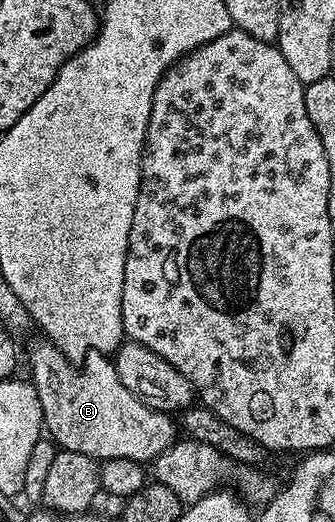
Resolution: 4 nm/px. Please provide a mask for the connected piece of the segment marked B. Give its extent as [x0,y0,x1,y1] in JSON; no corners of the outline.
[28,340,178,464]

